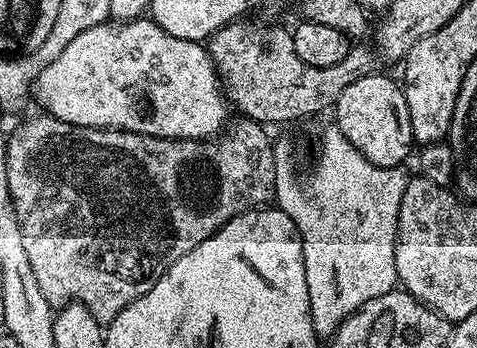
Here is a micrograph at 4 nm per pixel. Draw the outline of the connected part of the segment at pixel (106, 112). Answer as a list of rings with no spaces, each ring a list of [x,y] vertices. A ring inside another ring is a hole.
[[[140,17],[126,21],[106,21],[95,28],[86,29],[74,37],[69,45],[65,46],[60,55],[45,69],[33,82],[33,99],[40,103],[46,114],[57,117],[61,121],[69,121],[69,125],[81,125],[82,127],[110,127],[112,131],[132,131],[149,137],[161,137],[162,139],[210,139],[212,135],[218,135],[228,126],[227,111],[229,104],[223,93],[219,81],[219,75],[211,60],[211,52],[203,43],[185,41],[181,37],[173,37],[173,33],[165,33],[165,29],[157,26],[154,19]]]

